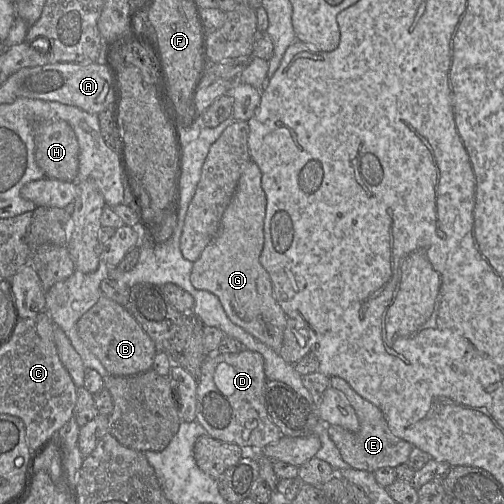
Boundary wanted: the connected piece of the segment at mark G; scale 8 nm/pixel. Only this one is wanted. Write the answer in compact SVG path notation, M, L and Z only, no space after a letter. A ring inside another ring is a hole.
M250 161L223 213L217 234L193 262L190 281L196 289L216 295L235 325L278 353L283 343L287 315L278 304L269 274L259 261L264 245L266 212L261 176L257 164Z

